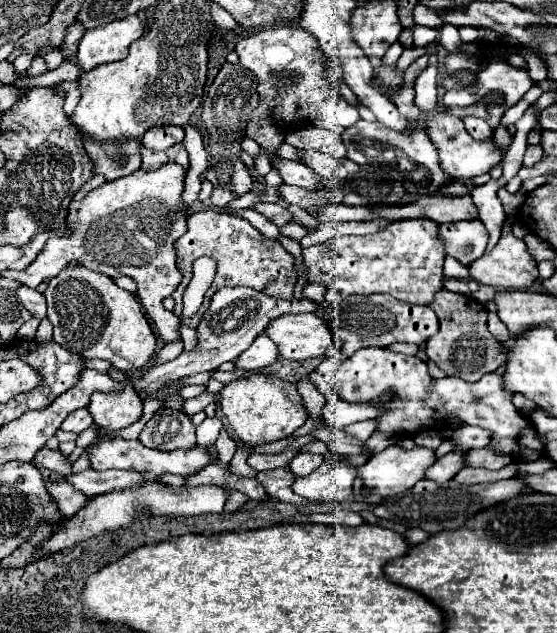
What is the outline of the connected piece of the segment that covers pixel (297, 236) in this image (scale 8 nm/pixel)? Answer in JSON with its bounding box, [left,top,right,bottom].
[280,221,308,241]

